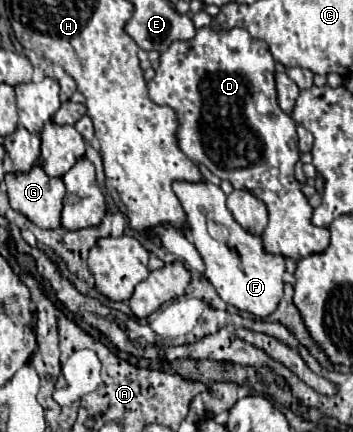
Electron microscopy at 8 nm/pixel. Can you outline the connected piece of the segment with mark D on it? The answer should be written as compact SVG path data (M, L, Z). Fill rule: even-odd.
M200 28L192 40L174 40L170 48L160 54L160 66L156 70L156 76L148 84L148 90L152 102L176 110L176 140L180 150L190 160L204 164L212 174L216 174L220 180L228 180L234 188L250 190L256 198L260 198L266 204L270 218L266 230L262 232L262 238L268 252L300 260L308 254L316 254L328 248L330 230L312 224L314 208L308 204L308 198L302 192L302 184L294 176L294 166L300 160L296 144L296 122L288 114L284 114L276 102L274 58L266 42L250 38L250 34L240 28L232 28L228 32ZM256 94L264 94L270 100L274 108L272 114L260 114L256 110Z

